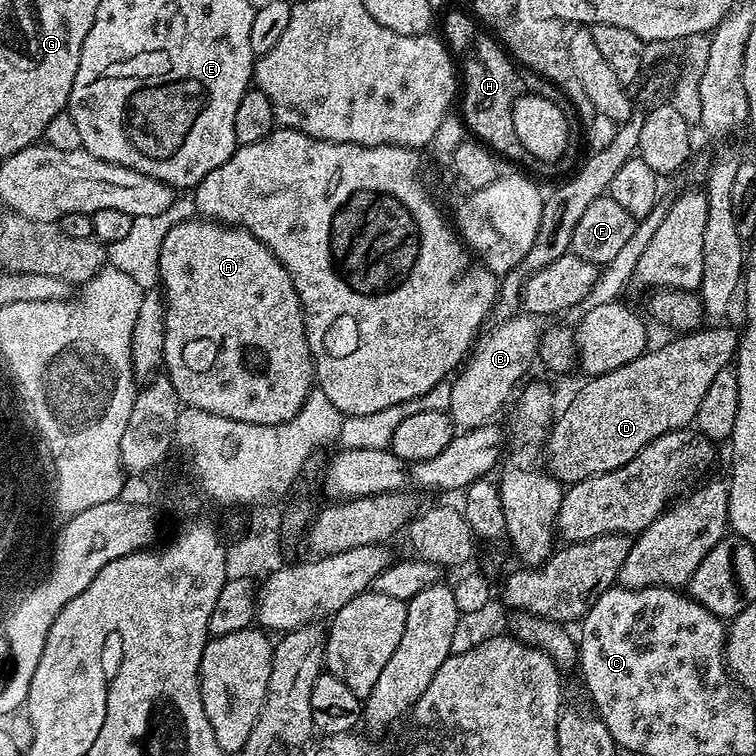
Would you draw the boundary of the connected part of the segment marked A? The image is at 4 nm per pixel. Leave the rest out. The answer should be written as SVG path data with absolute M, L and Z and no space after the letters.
M207 218L182 221L166 234L165 242L162 244L159 283L162 285L166 301L162 364L163 367L168 367L165 368L166 374L174 390L187 407L206 410L210 414L218 414L222 418L230 418L247 424L285 424L298 414L298 410L302 410L308 393L313 391L316 375L316 367L312 364L310 346L306 338L304 308L300 305L298 290L294 290L294 282L286 266L278 262L276 255L261 240L254 238L254 234L250 234L245 228L217 224L216 221Z

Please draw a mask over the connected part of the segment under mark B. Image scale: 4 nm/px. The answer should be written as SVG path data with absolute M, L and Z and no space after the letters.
M517 314L497 323L490 334L485 333L477 341L469 360L453 379L450 396L448 392L448 413L455 427L462 430L477 428L496 418L514 386L537 359L542 333L538 324L531 315Z

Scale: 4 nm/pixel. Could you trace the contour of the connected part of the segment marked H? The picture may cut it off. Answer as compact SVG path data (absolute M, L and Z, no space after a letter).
M467 11L464 12L452 12L445 18L442 36L462 73L462 100L464 96L462 119L467 131L481 144L492 149L497 157L505 156L506 159L517 160L520 164L529 163L530 157L526 146L522 146L522 141L518 139L518 134L514 130L514 102L522 94L520 76L516 73L517 65L502 47L500 41L491 32L481 27L475 16Z

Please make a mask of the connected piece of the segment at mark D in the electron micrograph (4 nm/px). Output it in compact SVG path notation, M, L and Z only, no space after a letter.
M720 326L718 328L707 328L692 333L685 333L676 337L673 337L672 341L664 346L660 346L656 349L647 349L642 355L636 358L633 362L626 363L625 366L618 367L617 370L612 370L604 375L598 375L587 379L586 383L567 404L563 410L560 418L551 425L552 432L548 440L548 444L544 446L544 464L546 470L551 473L556 480L566 486L578 484L584 481L588 477L597 476L600 473L608 473L610 470L617 469L618 466L625 465L626 462L636 457L642 449L645 448L650 442L661 437L662 434L668 432L681 431L686 427L689 427L696 419L698 407L702 404L702 399L706 396L707 387L714 382L714 377L718 374L718 370L727 368L731 365L731 362L735 359L736 351L739 348L739 329L732 326Z

